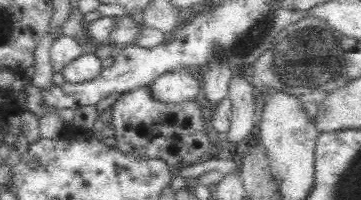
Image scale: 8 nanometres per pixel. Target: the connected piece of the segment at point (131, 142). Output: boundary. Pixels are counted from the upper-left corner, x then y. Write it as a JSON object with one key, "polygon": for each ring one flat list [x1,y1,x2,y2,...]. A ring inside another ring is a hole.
{"polygon":[[149,85,138,87,111,107,111,123,117,148,137,160,162,159,173,168,183,168,204,159,210,152,204,129,208,105,202,97,174,103,162,102,152,96]]}

